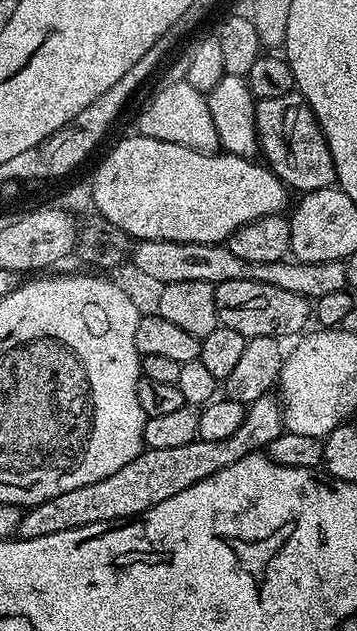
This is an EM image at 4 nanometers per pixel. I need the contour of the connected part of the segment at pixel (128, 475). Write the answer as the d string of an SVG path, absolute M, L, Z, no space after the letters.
M266 395L246 406L244 424L240 424L240 428L236 428L236 432L225 440L195 440L184 444L184 448L143 449L136 460L124 464L120 472L112 472L112 476L104 476L104 480L96 480L96 484L84 484L84 488L60 492L60 496L52 496L52 500L29 507L20 520L17 537L52 536L52 532L68 532L88 524L135 518L148 508L176 496L176 492L184 492L184 488L200 484L200 480L220 472L220 468L228 468L228 464L236 464L236 460L261 451L283 432L281 403L273 395Z

